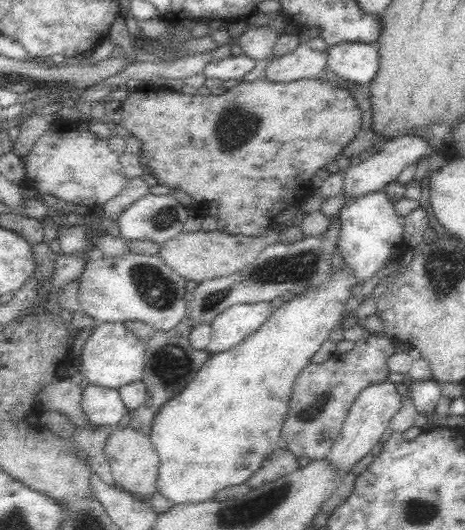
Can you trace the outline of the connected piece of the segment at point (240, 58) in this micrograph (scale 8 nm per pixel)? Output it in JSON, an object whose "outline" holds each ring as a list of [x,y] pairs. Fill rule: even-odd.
{"outline":[[[244,54],[228,56],[218,61],[212,61],[203,69],[207,79],[217,79],[223,82],[229,80],[242,81],[256,65],[256,60]]]}

